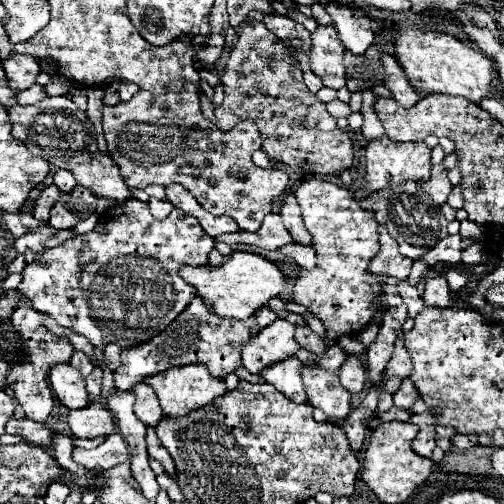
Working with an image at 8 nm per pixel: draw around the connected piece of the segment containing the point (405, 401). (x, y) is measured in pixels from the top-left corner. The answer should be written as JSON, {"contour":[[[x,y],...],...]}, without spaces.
{"contour":[[[404,378],[404,380],[402,380],[402,386],[400,386],[400,388],[398,388],[398,392],[394,394],[394,406],[410,410],[416,398],[418,398],[416,386],[412,384],[412,380],[410,380],[410,378]]]}

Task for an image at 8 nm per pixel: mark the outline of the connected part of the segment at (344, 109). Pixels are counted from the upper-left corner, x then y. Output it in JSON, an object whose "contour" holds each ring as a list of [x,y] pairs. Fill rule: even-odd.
{"contour":[[[332,100],[332,102],[328,102],[326,108],[328,108],[328,112],[330,112],[334,118],[348,118],[350,112],[352,112],[352,110],[350,110],[344,102],[340,102],[340,100]]]}

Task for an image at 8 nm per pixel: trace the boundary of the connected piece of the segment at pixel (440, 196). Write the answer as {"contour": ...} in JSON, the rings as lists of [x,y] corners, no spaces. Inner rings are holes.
{"contour":[[[444,164],[432,166],[432,176],[430,176],[430,180],[420,182],[420,188],[426,190],[426,192],[432,196],[432,200],[434,200],[436,206],[444,204],[446,198],[448,198],[448,194],[450,194],[450,190],[452,190],[452,184],[450,184],[450,180],[448,180],[448,170],[444,168]]]}

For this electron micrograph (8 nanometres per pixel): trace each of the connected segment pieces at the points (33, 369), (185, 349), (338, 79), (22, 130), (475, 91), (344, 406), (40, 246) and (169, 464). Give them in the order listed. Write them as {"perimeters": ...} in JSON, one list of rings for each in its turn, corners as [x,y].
{"perimeters":[[[[20,306],[18,310],[14,310],[12,326],[22,336],[22,350],[20,350],[22,352],[22,362],[12,364],[12,372],[8,376],[8,386],[16,392],[16,400],[24,408],[26,418],[46,422],[52,408],[54,408],[54,398],[52,398],[50,388],[48,388],[48,370],[58,362],[68,362],[74,348],[66,338],[60,338],[60,336],[52,334],[42,324],[42,316],[34,308]]],[[[196,296],[188,308],[158,336],[152,340],[122,350],[122,364],[114,372],[114,386],[118,390],[130,390],[136,382],[142,382],[148,376],[156,376],[168,368],[184,364],[206,364],[210,374],[224,378],[240,368],[240,350],[244,342],[250,340],[250,328],[254,320],[224,320],[214,316],[212,310]]],[[[318,26],[310,36],[310,66],[328,88],[342,88],[344,78],[344,46],[338,40],[334,26]]],[[[66,96],[44,98],[38,104],[30,106],[14,104],[12,108],[6,110],[12,122],[12,136],[20,142],[26,142],[26,148],[32,154],[42,156],[54,168],[70,170],[78,186],[90,188],[98,198],[112,198],[112,202],[116,204],[122,204],[124,200],[130,198],[130,190],[120,178],[116,162],[108,154],[102,154],[96,146],[96,130],[92,122],[88,120],[86,112],[78,110],[78,106],[70,98]]],[[[400,26],[394,32],[394,48],[396,60],[404,68],[410,84],[420,94],[450,94],[468,98],[472,102],[480,102],[488,96],[488,88],[494,78],[494,64],[488,56],[484,56],[470,44],[460,42],[454,36],[442,32]]],[[[302,364],[302,384],[308,404],[320,408],[326,416],[340,420],[350,414],[352,394],[340,384],[338,372],[328,372],[316,364]]],[[[42,222],[34,232],[28,232],[26,236],[16,238],[16,250],[18,250],[18,254],[24,254],[26,250],[42,252],[44,250],[44,242],[50,236],[54,236],[54,234],[56,234],[56,230],[48,222]]],[[[150,426],[147,427],[146,443],[148,455],[152,456],[152,458],[156,458],[156,460],[158,460],[158,462],[164,466],[166,474],[174,478],[174,474],[176,474],[174,460],[172,460],[172,456],[168,454],[168,450],[166,450],[166,448],[164,448],[164,446],[161,444],[159,438],[157,437],[155,428]]]]}

